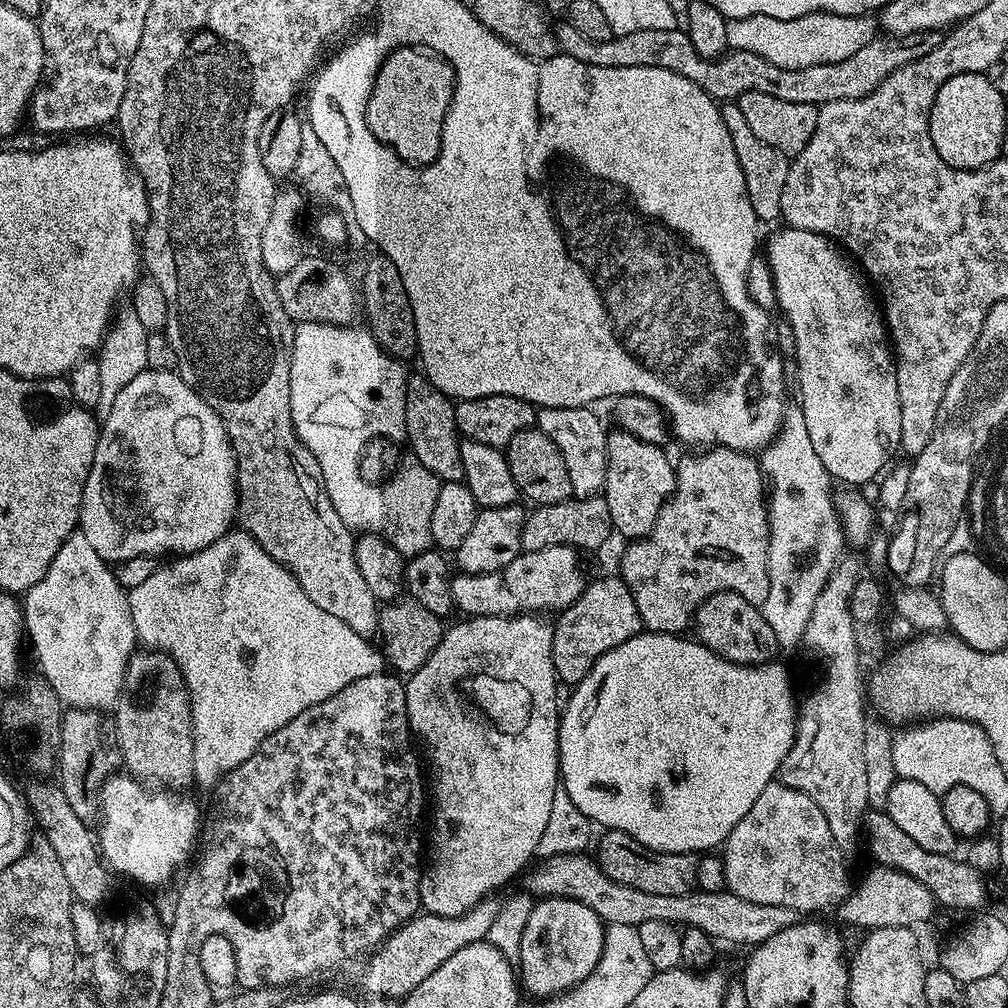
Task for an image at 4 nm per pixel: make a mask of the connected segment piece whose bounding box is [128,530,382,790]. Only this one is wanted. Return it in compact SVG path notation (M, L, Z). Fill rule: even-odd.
M230 530L219 540L210 546L206 546L197 552L177 555L169 564L161 563L146 578L146 582L141 582L134 586L128 592L128 601L130 602L130 614L134 618L134 630L136 639L145 649L165 652L173 662L180 668L182 678L188 687L188 697L192 703L192 737L194 738L194 770L192 775L195 783L201 784L205 790L215 788L219 780L222 779L230 770L234 770L274 730L289 724L302 710L314 706L318 702L324 702L338 690L342 690L350 682L358 682L358 678L366 678L370 674L381 671L382 656L379 651L371 648L369 641L365 637L354 634L342 618L334 618L334 614L326 614L326 610L314 606L310 598L306 598L306 590L294 578L294 574L284 565L267 552L259 542L243 530Z

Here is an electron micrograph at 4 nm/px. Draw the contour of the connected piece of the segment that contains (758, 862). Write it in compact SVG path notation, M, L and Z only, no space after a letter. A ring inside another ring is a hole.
M779 782L768 784L766 790L762 790L762 794L758 794L758 802L754 802L754 806L750 806L750 810L746 810L746 818L742 818L742 822L738 822L738 826L734 826L734 830L730 830L727 840L722 845L722 859L727 891L734 893L738 898L746 898L746 902L756 902L758 906L790 906L790 910L794 910L797 914L820 914L816 912L824 912L827 908L828 911L835 909L837 904L841 904L848 897L850 891L848 868L844 865L846 856L830 834L830 822L826 822L826 814L822 814L822 810L814 802L814 798Z

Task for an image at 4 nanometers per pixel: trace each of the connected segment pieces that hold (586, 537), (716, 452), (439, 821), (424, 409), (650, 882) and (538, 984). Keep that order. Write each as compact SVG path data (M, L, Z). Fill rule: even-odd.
M601 495L571 497L560 503L537 505L524 520L522 550L533 552L546 546L570 545L579 551L600 549L614 534L610 506Z
M719 446L700 450L697 456L688 456L681 464L675 465L676 489L671 498L665 502L654 526L646 536L631 541L632 544L624 552L620 560L618 575L626 582L630 594L634 594L634 606L638 606L640 623L650 632L671 632L673 634L683 633L684 627L693 623L696 611L708 598L719 592L737 592L746 598L746 602L762 606L766 602L766 594L770 594L770 574L768 573L768 500L766 499L766 472L761 468L757 457L747 452L736 452L733 448L722 448Z
M525 614L523 616L513 616L511 618L506 616L474 616L471 618L461 619L461 624L456 624L452 629L445 631L440 637L438 646L426 658L426 662L417 672L411 673L407 677L404 685L404 693L406 694L406 710L408 711L408 727L414 733L415 739L424 743L424 748L428 751L428 760L432 763L432 780L430 776L430 804L436 807L436 813L432 816L432 857L427 857L426 863L423 865L420 874L420 907L429 916L460 916L463 912L468 912L479 904L482 900L487 900L499 890L503 884L508 883L526 864L533 863L532 855L535 857L540 850L540 843L544 837L546 830L546 822L550 822L550 810L554 806L554 798L558 795L558 785L561 783L560 779L560 718L562 715L562 700L556 697L556 687L558 681L556 678L556 671L554 670L554 658L552 657L552 634L551 631L545 630L540 636L540 641L537 644L528 644L535 638L536 632L532 629L531 615Z
M423 374L409 375L406 386L406 426L404 427L406 444L412 447L415 463L426 470L430 470L436 479L441 482L460 482L465 479L466 473L462 470L460 457L460 429L456 426L456 404L438 386L434 386Z
M625 832L603 833L600 845L594 851L596 865L610 878L619 884L630 886L634 890L646 890L646 894L666 894L681 896L696 888L697 857L690 852L655 852L642 846L630 834Z
M561 896L537 899L526 921L526 930L522 930L518 980L523 991L527 995L529 992L532 996L556 998L582 983L598 966L605 927L605 921L590 906L582 906L582 902Z

